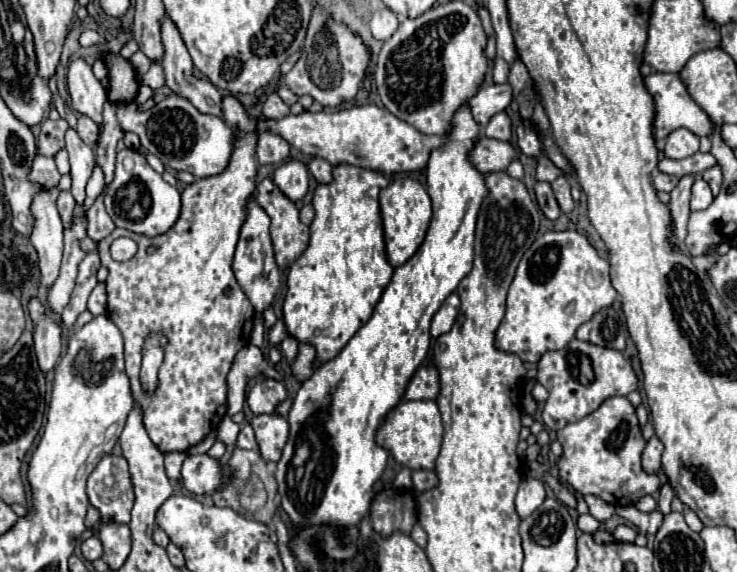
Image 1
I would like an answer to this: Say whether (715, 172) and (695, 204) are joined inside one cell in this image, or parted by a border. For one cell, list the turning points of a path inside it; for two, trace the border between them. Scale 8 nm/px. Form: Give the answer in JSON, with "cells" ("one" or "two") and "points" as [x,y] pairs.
{"cells":"two","points":[[701,175],[702,179],[704,179],[704,181],[706,181],[706,183],[710,186],[710,189],[712,190],[712,193],[715,196]]}

